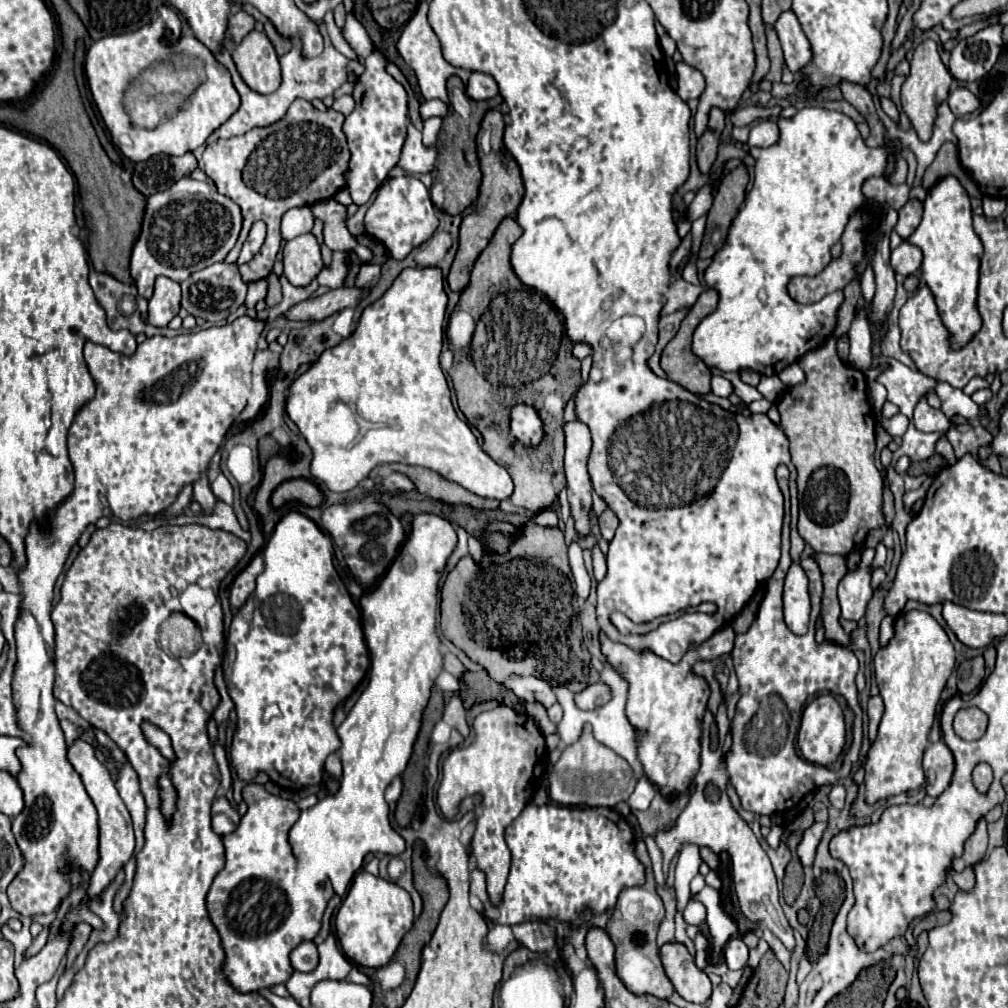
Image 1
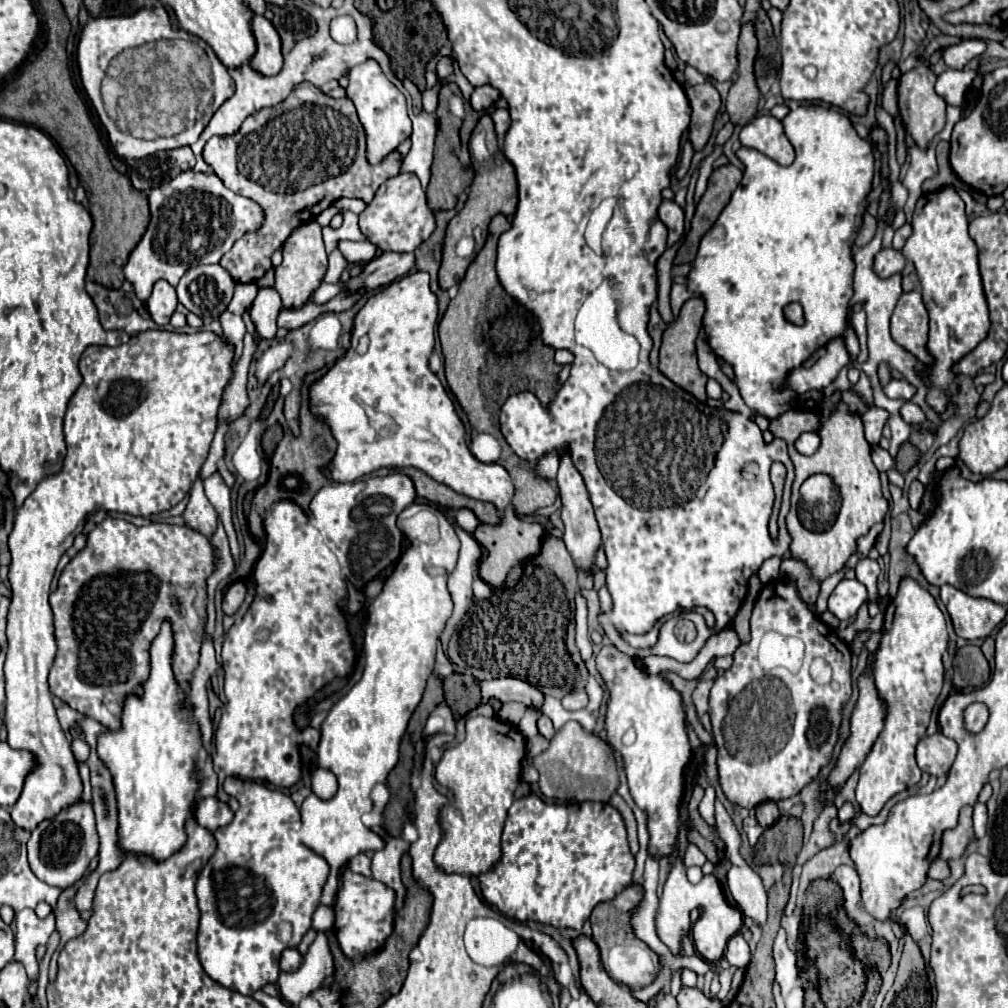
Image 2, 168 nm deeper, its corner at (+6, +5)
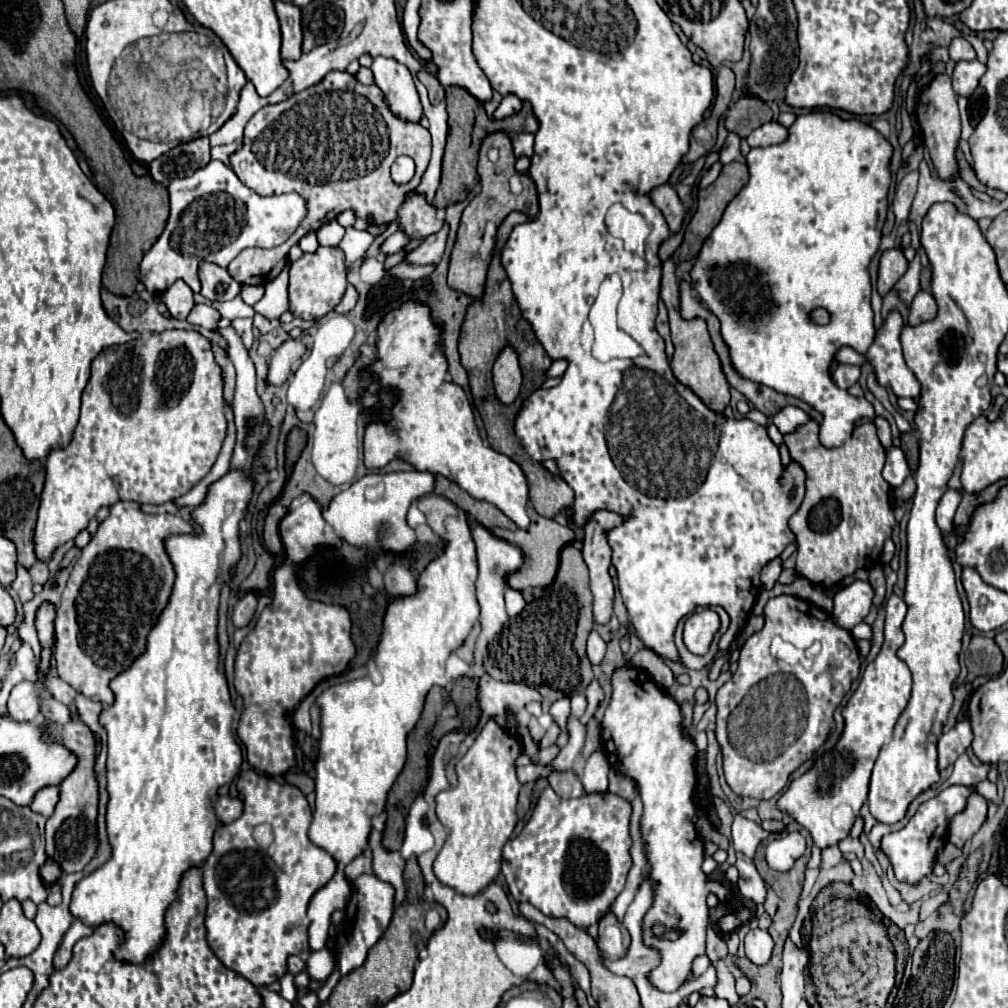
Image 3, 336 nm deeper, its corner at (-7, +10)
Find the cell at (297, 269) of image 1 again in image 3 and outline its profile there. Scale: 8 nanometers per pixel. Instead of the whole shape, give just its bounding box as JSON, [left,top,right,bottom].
[289,247,347,319]

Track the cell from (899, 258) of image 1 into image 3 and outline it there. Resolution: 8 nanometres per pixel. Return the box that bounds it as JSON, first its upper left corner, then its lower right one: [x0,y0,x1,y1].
[877,249,909,297]

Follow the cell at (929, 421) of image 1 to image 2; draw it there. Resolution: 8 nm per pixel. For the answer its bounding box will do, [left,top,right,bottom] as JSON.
[900,402,926,424]

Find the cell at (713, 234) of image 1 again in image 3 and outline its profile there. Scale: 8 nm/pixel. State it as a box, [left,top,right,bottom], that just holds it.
[679,163,749,261]

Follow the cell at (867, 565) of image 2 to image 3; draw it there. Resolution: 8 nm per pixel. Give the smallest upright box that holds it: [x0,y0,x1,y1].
[779,597,911,849]

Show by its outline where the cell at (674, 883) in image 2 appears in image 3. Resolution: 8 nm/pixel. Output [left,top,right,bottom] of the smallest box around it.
[603,665,725,991]

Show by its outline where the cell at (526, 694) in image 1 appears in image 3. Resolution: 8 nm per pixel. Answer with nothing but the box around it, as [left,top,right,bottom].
[479,675,541,717]

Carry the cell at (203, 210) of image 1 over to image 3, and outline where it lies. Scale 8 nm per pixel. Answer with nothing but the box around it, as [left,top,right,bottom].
[139,161,307,293]

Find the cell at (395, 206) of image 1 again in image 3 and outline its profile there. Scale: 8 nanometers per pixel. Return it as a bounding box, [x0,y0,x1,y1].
[397,191,445,239]

